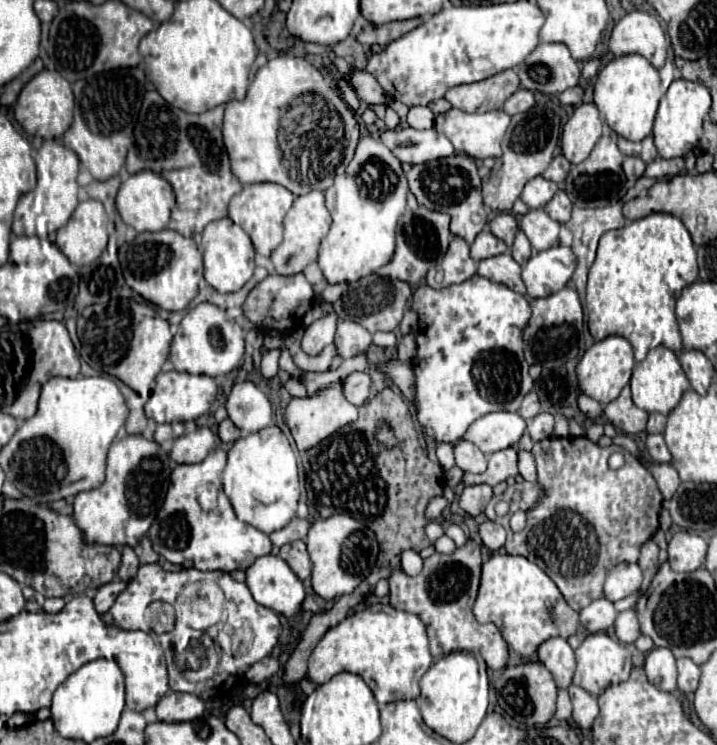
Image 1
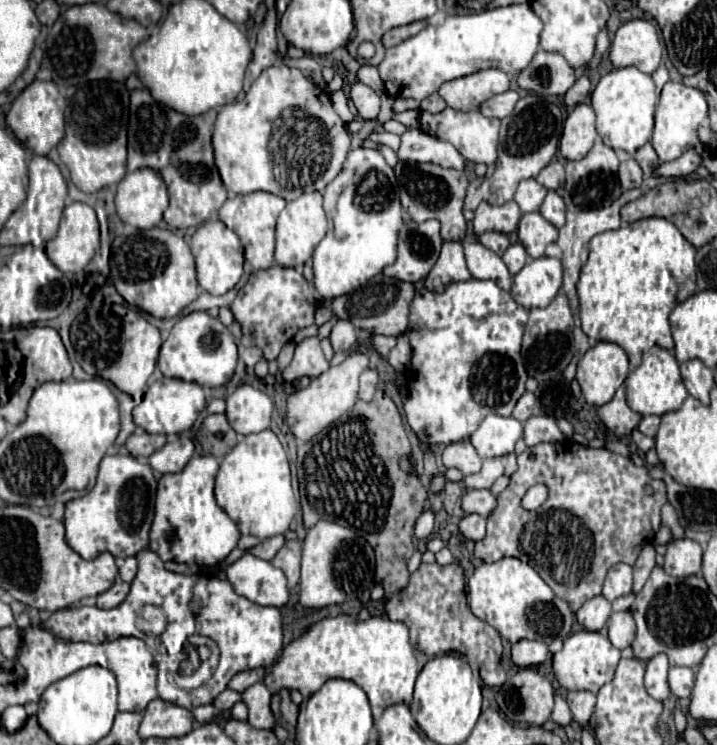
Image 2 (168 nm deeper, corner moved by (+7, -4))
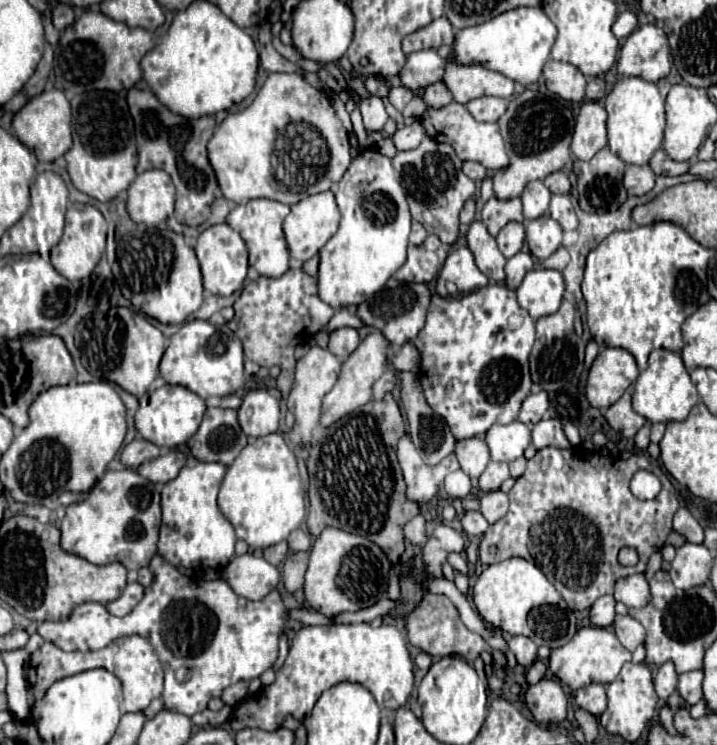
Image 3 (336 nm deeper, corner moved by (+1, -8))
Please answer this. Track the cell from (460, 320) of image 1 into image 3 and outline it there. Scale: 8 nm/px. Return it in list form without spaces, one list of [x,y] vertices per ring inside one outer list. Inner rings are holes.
[[[489,282],[487,288],[461,298],[441,298],[437,294],[431,298],[425,326],[413,340],[421,352],[419,380],[431,410],[447,420],[455,440],[483,436],[493,424],[509,424],[517,420],[521,402],[531,390],[527,358],[533,342],[535,320],[517,304],[515,290],[509,286]]]

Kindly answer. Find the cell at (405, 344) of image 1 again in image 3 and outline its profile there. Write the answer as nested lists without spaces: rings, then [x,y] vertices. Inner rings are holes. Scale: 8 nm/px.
[[[407,342],[405,346],[401,346],[397,350],[397,354],[393,356],[393,366],[397,370],[411,370],[411,372],[419,372],[419,364],[421,364],[421,356],[419,350]]]

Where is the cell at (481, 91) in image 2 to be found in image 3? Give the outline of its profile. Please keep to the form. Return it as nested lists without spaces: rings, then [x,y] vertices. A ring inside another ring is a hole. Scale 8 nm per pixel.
[[[449,64],[445,68],[445,86],[453,94],[453,100],[459,104],[467,104],[481,96],[513,96],[515,82],[499,72],[491,72],[479,64],[475,66],[459,66]]]

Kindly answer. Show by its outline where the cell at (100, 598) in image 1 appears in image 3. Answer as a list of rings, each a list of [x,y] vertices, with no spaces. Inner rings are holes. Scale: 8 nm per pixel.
[[[127,584],[127,588],[121,592],[121,596],[113,602],[107,604],[107,610],[113,614],[113,616],[125,616],[129,614],[137,602],[143,598],[143,586],[141,584]]]

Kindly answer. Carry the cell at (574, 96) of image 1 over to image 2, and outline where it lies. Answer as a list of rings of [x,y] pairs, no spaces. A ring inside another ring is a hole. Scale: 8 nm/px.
[[[583,74],[581,78],[577,78],[575,86],[571,86],[571,90],[565,94],[565,104],[567,104],[567,106],[577,106],[579,102],[589,100],[589,94],[591,94],[591,82],[589,82],[589,78]]]

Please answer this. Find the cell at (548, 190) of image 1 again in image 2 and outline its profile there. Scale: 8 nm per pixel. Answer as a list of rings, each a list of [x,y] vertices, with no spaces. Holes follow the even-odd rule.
[[[523,180],[515,192],[515,202],[521,208],[521,212],[539,212],[543,198],[547,194],[545,186],[539,186],[537,180]]]

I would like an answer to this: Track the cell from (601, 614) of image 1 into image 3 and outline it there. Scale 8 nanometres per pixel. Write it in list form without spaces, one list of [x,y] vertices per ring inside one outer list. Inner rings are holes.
[[[601,596],[591,606],[589,620],[591,620],[593,626],[599,626],[599,628],[611,626],[613,620],[615,620],[615,600],[613,600],[613,596]]]

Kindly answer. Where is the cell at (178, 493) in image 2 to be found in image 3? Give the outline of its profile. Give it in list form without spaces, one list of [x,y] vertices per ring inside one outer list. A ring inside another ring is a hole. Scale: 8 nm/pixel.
[[[199,462],[197,466],[181,468],[179,476],[169,480],[161,490],[163,522],[159,532],[159,556],[175,568],[219,568],[223,570],[235,556],[235,530],[217,506],[219,486],[225,476],[225,466],[219,462]]]

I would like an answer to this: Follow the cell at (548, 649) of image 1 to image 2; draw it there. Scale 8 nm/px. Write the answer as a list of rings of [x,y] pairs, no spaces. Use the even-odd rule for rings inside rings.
[[[519,640],[519,642],[511,644],[511,660],[515,666],[525,668],[525,664],[543,664],[549,658],[551,658],[551,654],[549,654],[549,648],[545,642]]]

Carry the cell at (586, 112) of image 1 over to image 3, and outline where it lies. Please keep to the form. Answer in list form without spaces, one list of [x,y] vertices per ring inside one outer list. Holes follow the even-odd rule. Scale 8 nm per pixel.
[[[583,102],[571,140],[571,152],[579,160],[591,160],[601,148],[607,146],[605,118],[607,112],[603,102]]]

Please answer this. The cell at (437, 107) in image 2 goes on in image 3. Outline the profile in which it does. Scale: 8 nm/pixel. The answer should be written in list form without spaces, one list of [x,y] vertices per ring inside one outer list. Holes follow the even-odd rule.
[[[443,82],[427,86],[421,98],[429,108],[435,108],[435,110],[439,110],[441,106],[447,106],[449,102],[453,102],[453,98],[451,98],[451,94],[449,94],[449,90],[447,90],[447,86]]]

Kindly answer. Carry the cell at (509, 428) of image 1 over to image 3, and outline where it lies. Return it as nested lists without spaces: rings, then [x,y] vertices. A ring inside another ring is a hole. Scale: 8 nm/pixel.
[[[515,420],[507,426],[495,424],[487,430],[485,442],[491,452],[491,460],[495,462],[511,462],[519,456],[523,456],[525,448],[531,444],[531,430]]]

